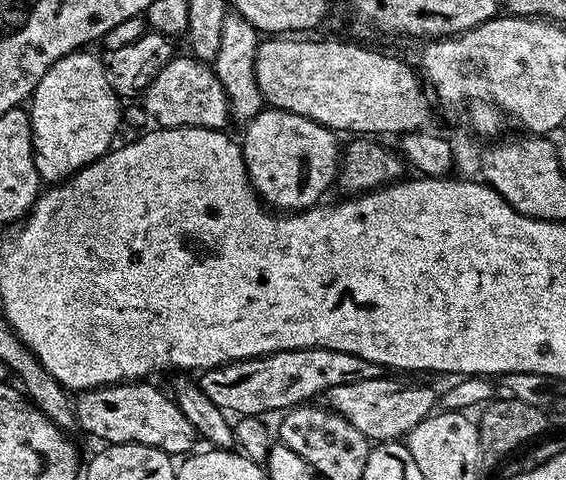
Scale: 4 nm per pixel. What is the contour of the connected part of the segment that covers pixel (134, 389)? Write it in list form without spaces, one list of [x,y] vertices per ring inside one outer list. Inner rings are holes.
[[[124,382],[106,384],[104,388],[91,388],[74,397],[78,427],[91,436],[109,444],[140,444],[153,446],[173,458],[183,458],[196,451],[197,433],[193,422],[181,414],[170,395],[167,396],[151,382]]]

